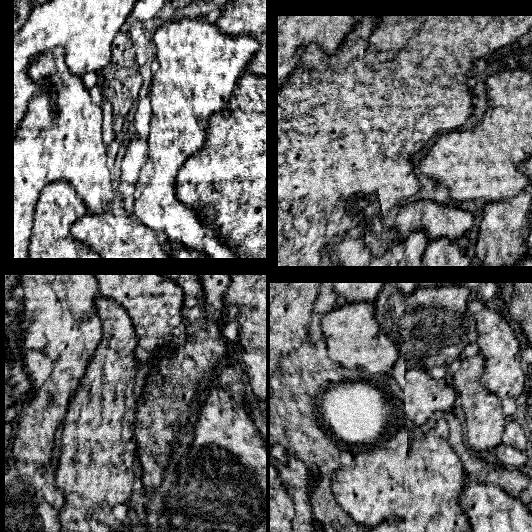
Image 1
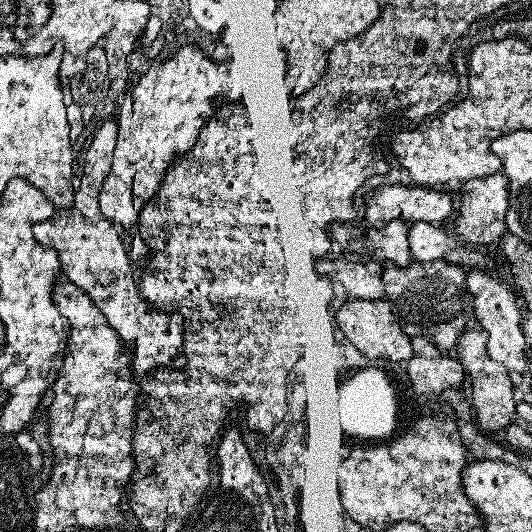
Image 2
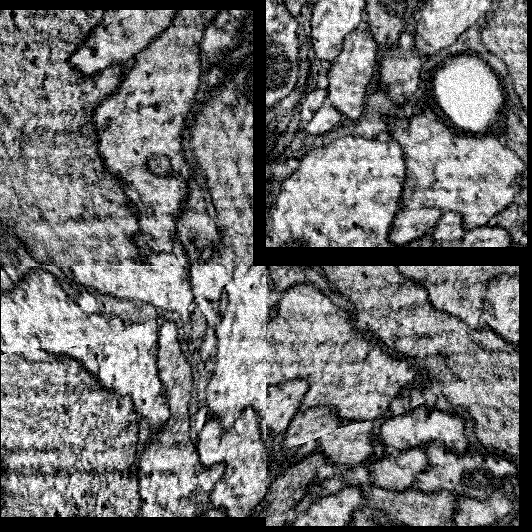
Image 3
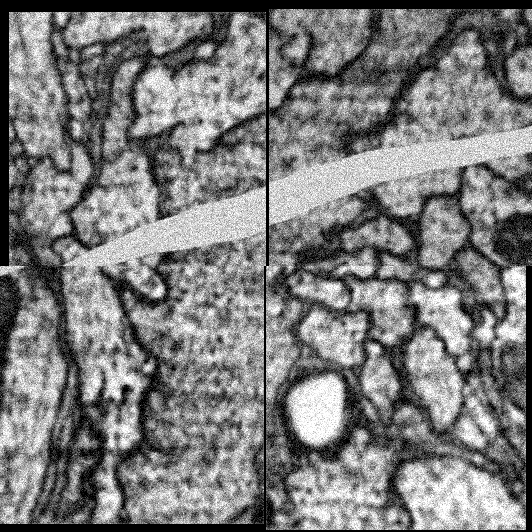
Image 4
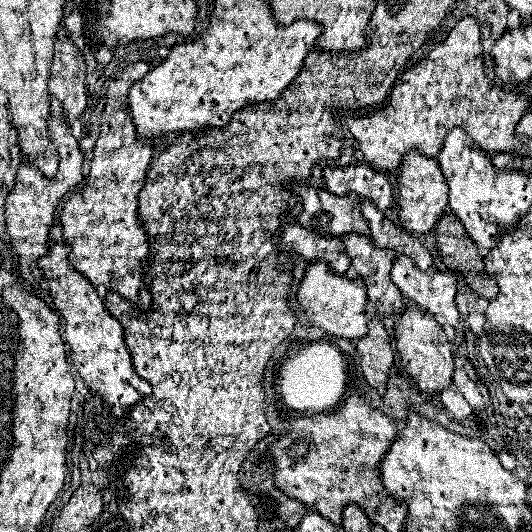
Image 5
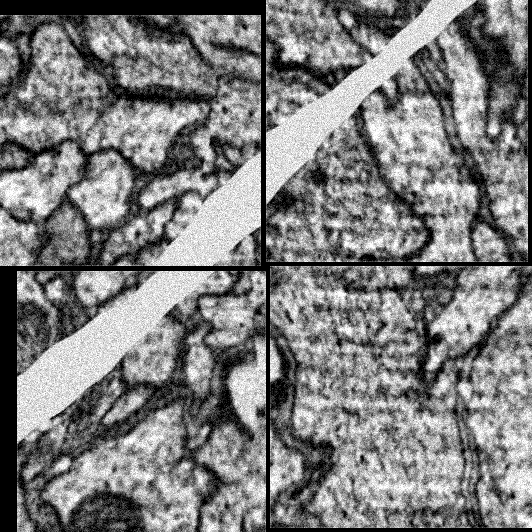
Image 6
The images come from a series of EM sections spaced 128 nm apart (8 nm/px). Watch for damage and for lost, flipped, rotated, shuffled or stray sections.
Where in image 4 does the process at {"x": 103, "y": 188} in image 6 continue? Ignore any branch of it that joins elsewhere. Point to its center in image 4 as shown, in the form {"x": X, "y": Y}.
{"x": 443, "y": 232}

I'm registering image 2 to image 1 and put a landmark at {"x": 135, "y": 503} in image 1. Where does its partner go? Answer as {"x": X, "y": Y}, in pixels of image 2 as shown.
{"x": 133, "y": 504}

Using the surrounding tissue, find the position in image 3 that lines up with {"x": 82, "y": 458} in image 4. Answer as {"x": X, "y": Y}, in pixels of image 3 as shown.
{"x": 177, "y": 199}

